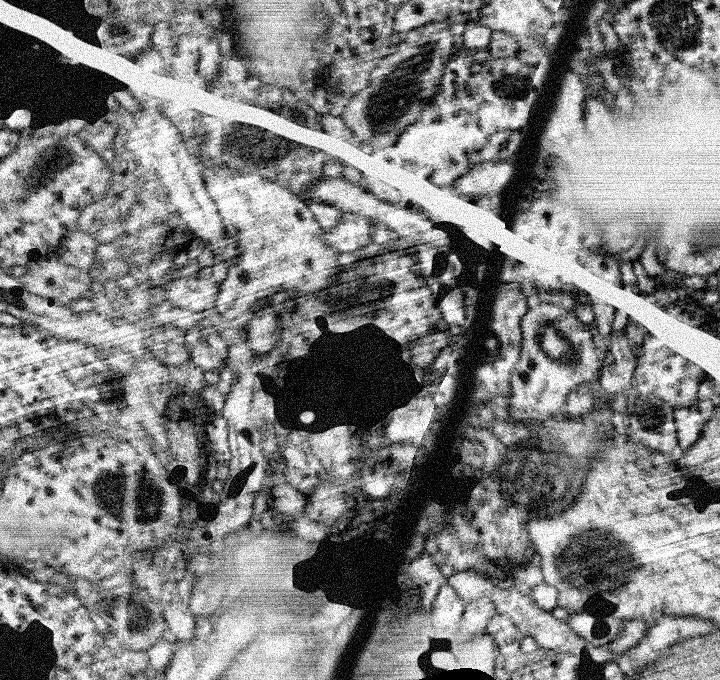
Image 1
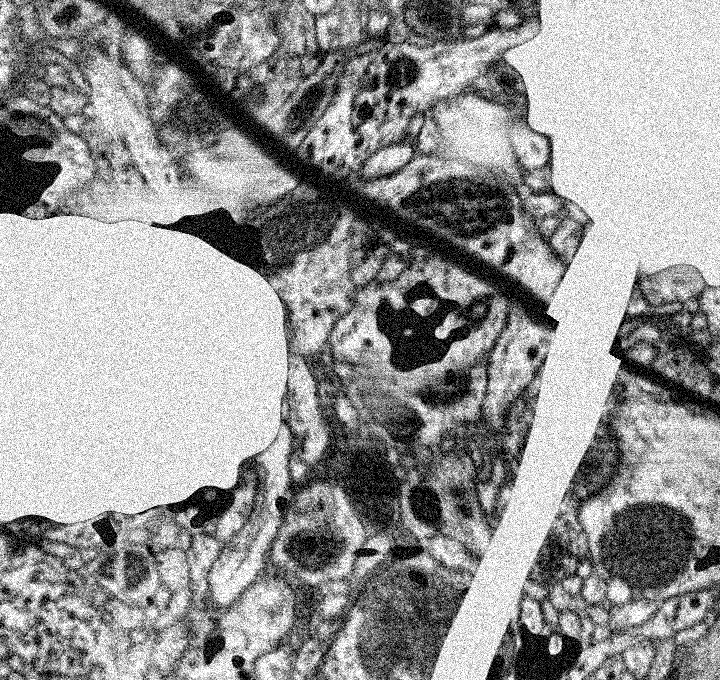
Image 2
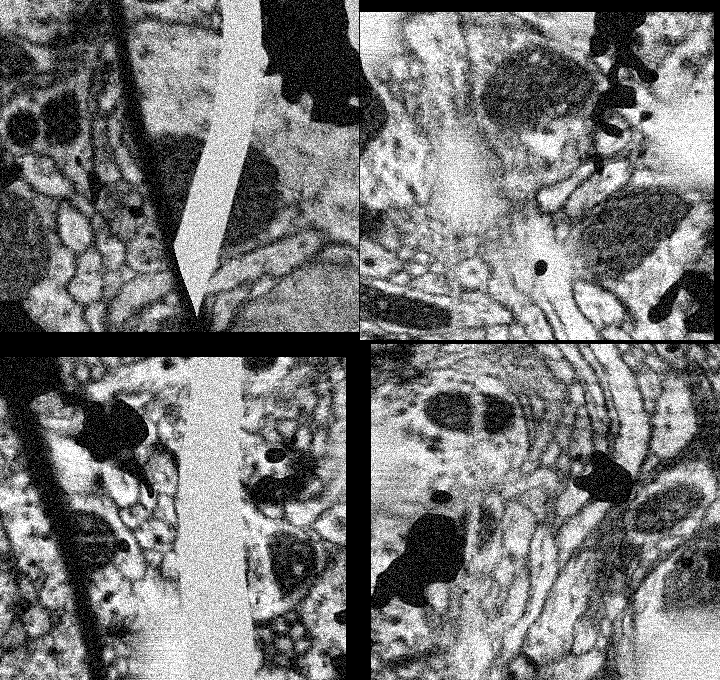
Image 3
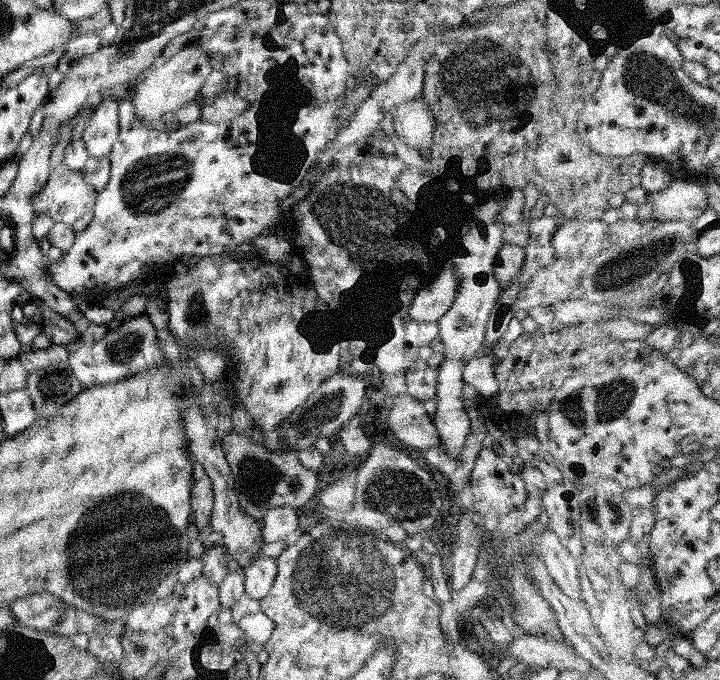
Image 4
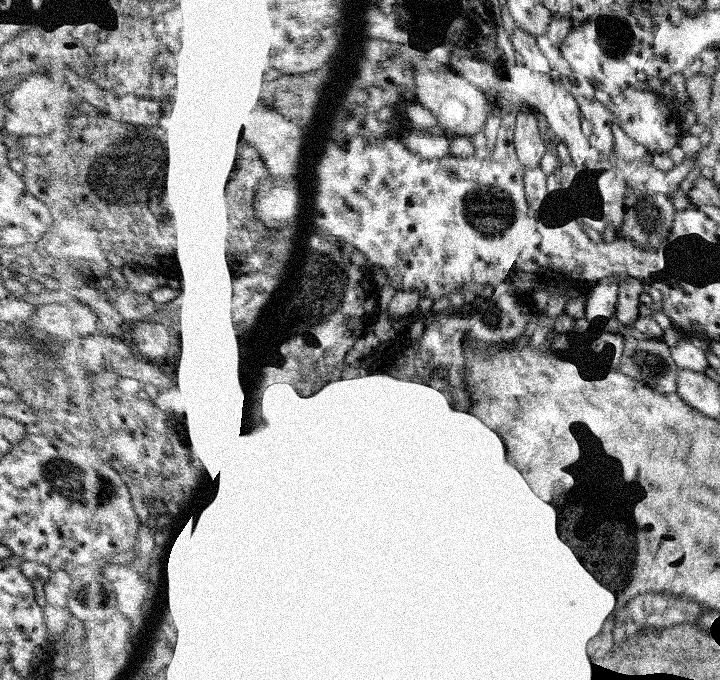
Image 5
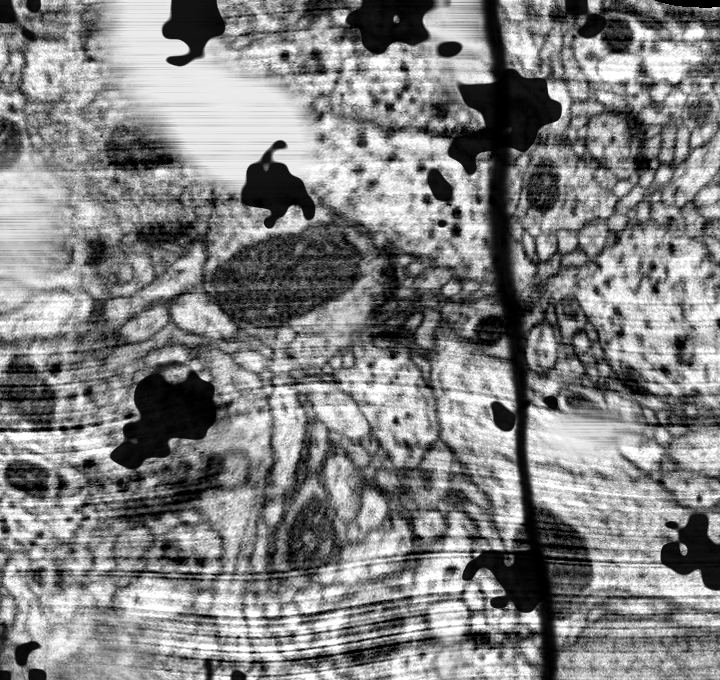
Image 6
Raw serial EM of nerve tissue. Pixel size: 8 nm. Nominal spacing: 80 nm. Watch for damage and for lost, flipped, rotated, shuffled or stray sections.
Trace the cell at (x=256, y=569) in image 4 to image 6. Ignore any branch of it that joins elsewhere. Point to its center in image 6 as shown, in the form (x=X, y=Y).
(x=450, y=619)

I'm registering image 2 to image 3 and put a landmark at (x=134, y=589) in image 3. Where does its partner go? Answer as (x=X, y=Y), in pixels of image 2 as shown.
(x=522, y=257)

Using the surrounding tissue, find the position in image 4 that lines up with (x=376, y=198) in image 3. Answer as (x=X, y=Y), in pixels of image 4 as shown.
(x=650, y=144)

